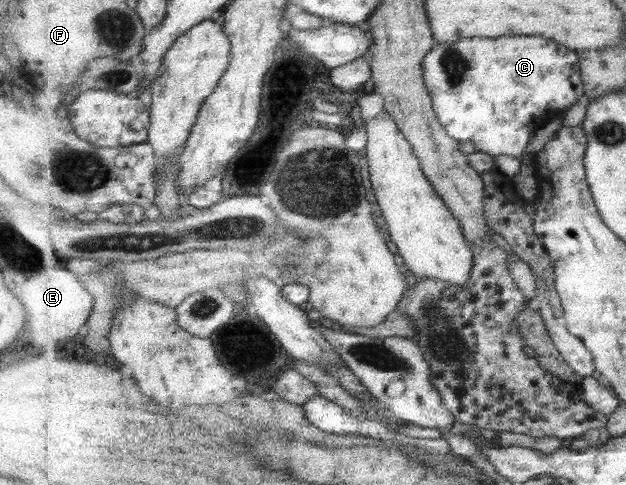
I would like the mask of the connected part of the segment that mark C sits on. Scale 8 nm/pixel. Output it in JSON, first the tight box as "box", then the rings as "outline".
{"box":[424,34,585,160],"outline":[[[511,34],[496,38],[490,37],[466,37],[455,43],[437,42],[433,49],[426,55],[424,59],[424,78],[427,90],[431,93],[434,109],[438,115],[439,122],[451,137],[457,141],[472,141],[476,151],[489,154],[493,159],[498,155],[507,155],[521,160],[525,154],[525,147],[531,141],[533,133],[541,127],[545,127],[557,115],[571,108],[573,105],[579,104],[585,98],[585,85],[582,80],[582,66],[580,65],[580,57],[578,52],[569,49],[567,46],[561,45],[558,41],[543,36],[524,36],[523,34]]]}

